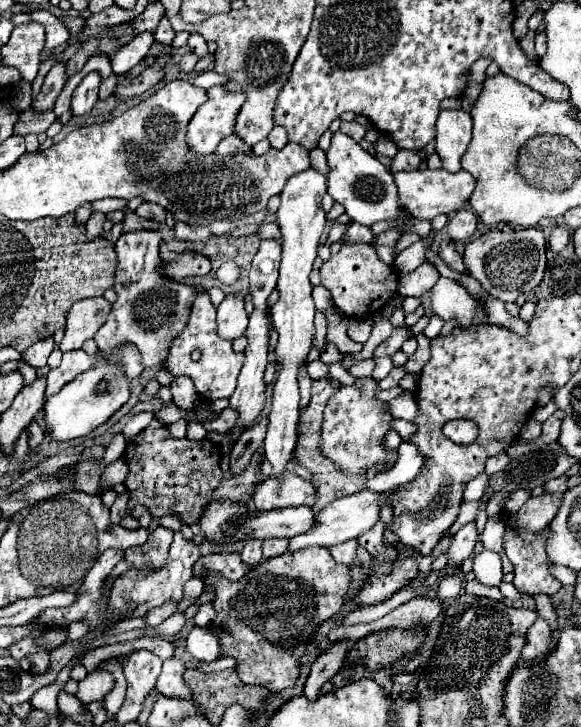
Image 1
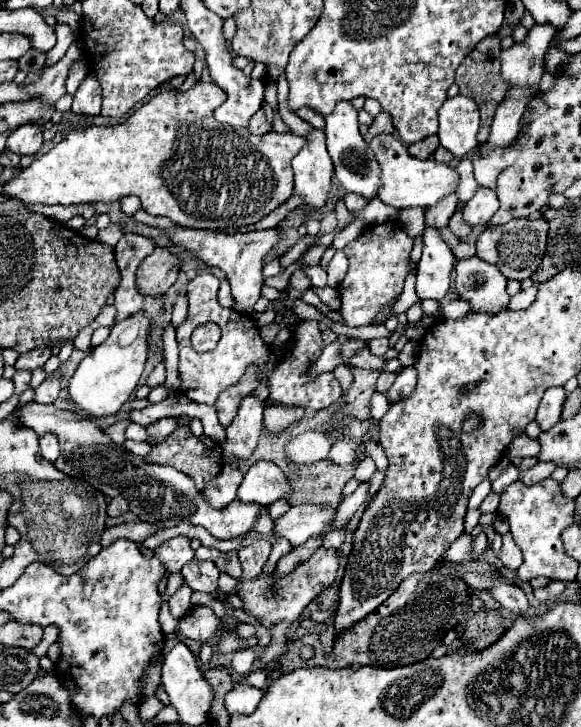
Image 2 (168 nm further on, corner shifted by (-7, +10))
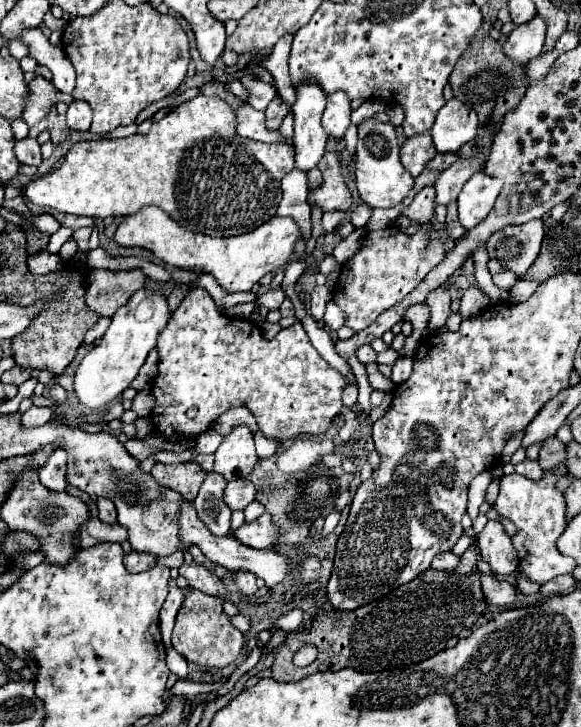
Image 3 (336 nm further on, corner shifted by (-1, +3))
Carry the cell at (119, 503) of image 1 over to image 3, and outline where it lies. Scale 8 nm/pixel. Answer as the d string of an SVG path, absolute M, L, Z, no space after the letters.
M98 497L96 501L98 505L98 519L104 521L104 523L116 523L116 507L110 499L106 497Z

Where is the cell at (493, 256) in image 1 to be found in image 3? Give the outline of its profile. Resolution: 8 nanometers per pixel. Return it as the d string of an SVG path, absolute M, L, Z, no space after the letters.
M542 219L528 221L524 225L508 225L498 229L488 239L490 259L500 261L508 271L524 275L540 253L544 239Z

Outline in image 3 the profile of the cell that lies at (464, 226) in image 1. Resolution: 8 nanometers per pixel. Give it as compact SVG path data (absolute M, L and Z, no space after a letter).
M484 171L474 173L466 181L466 185L458 195L458 213L464 229L472 229L478 223L482 223L484 217L488 217L500 191L502 191L502 181L486 175Z

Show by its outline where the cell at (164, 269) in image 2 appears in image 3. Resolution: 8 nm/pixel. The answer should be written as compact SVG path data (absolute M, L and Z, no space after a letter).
M92 269L86 287L86 307L100 317L112 317L118 307L122 307L130 295L142 289L146 275L138 269L126 273L114 273L106 269Z

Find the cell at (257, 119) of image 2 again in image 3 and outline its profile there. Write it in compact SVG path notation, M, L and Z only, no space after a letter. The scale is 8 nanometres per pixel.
M274 97L270 101L270 105L266 107L266 127L268 129L278 129L288 113L290 113L288 103L284 99L280 99L280 97Z

